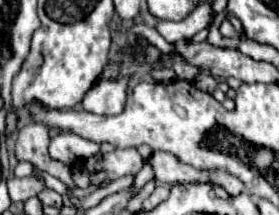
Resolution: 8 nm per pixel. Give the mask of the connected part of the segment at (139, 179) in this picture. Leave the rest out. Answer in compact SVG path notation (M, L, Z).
M147 161L145 165L143 165L143 169L135 175L135 181L133 181L133 187L143 187L147 181L151 181L155 177L155 171L153 171L153 167L151 167L151 163Z

